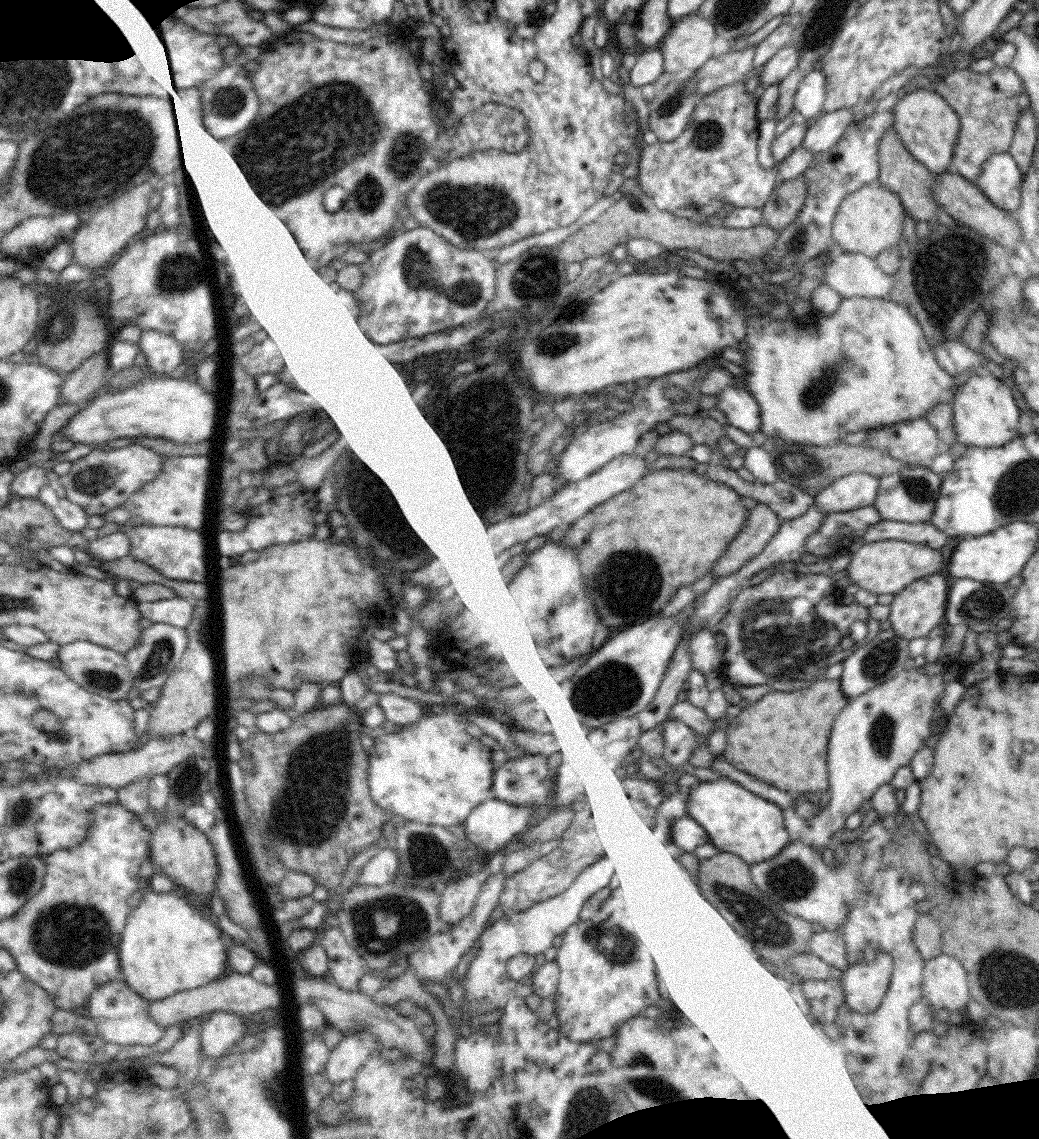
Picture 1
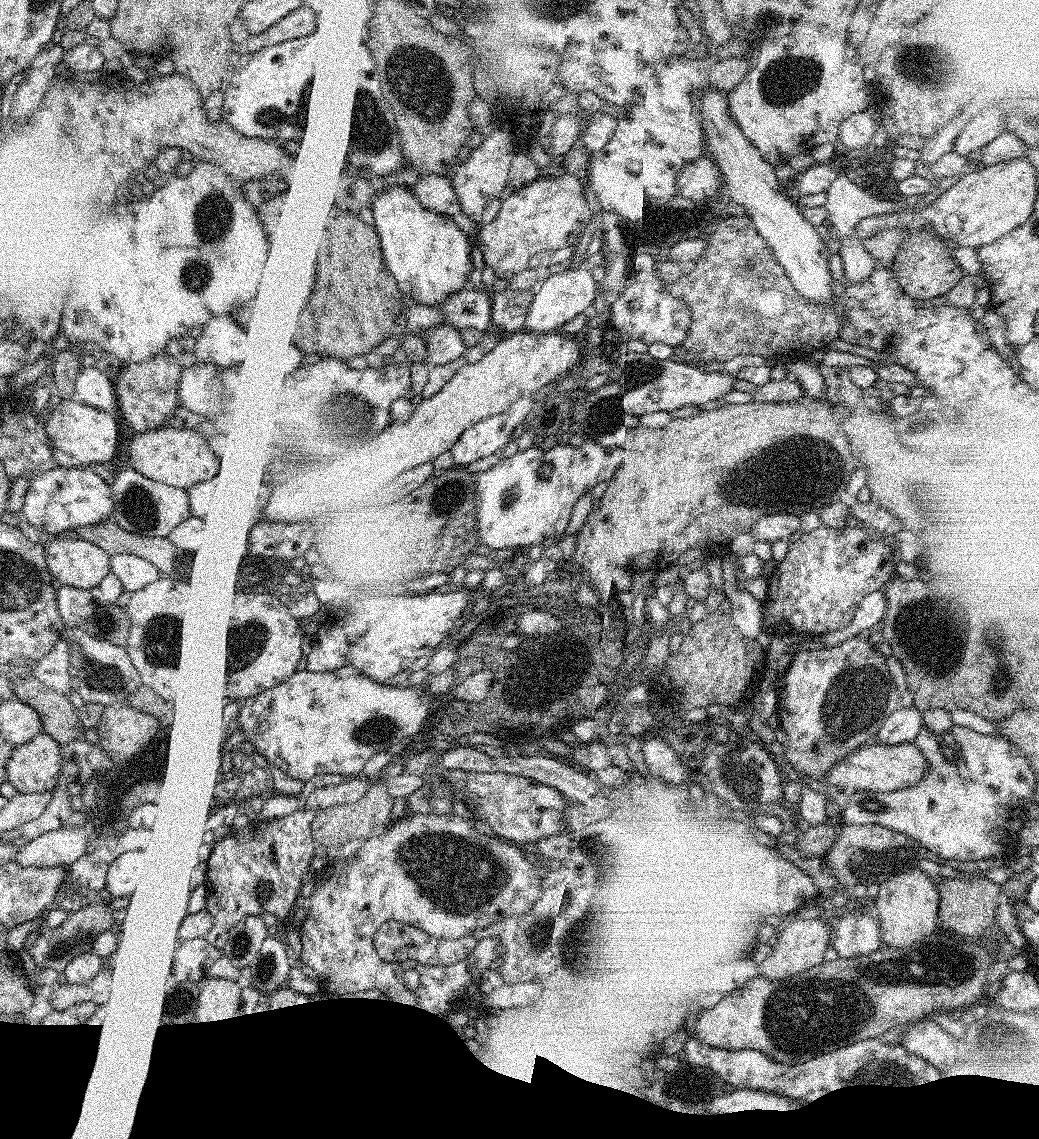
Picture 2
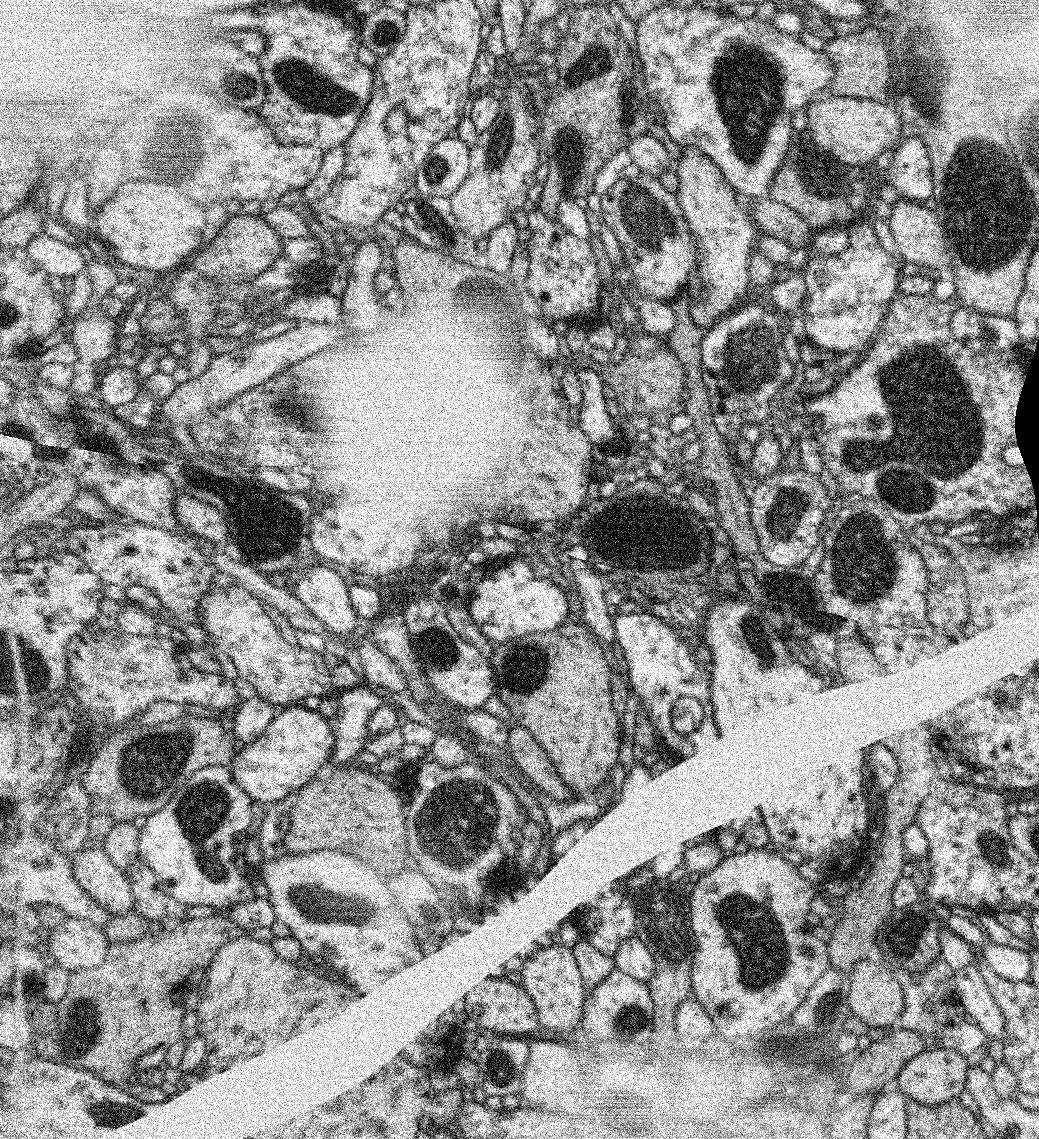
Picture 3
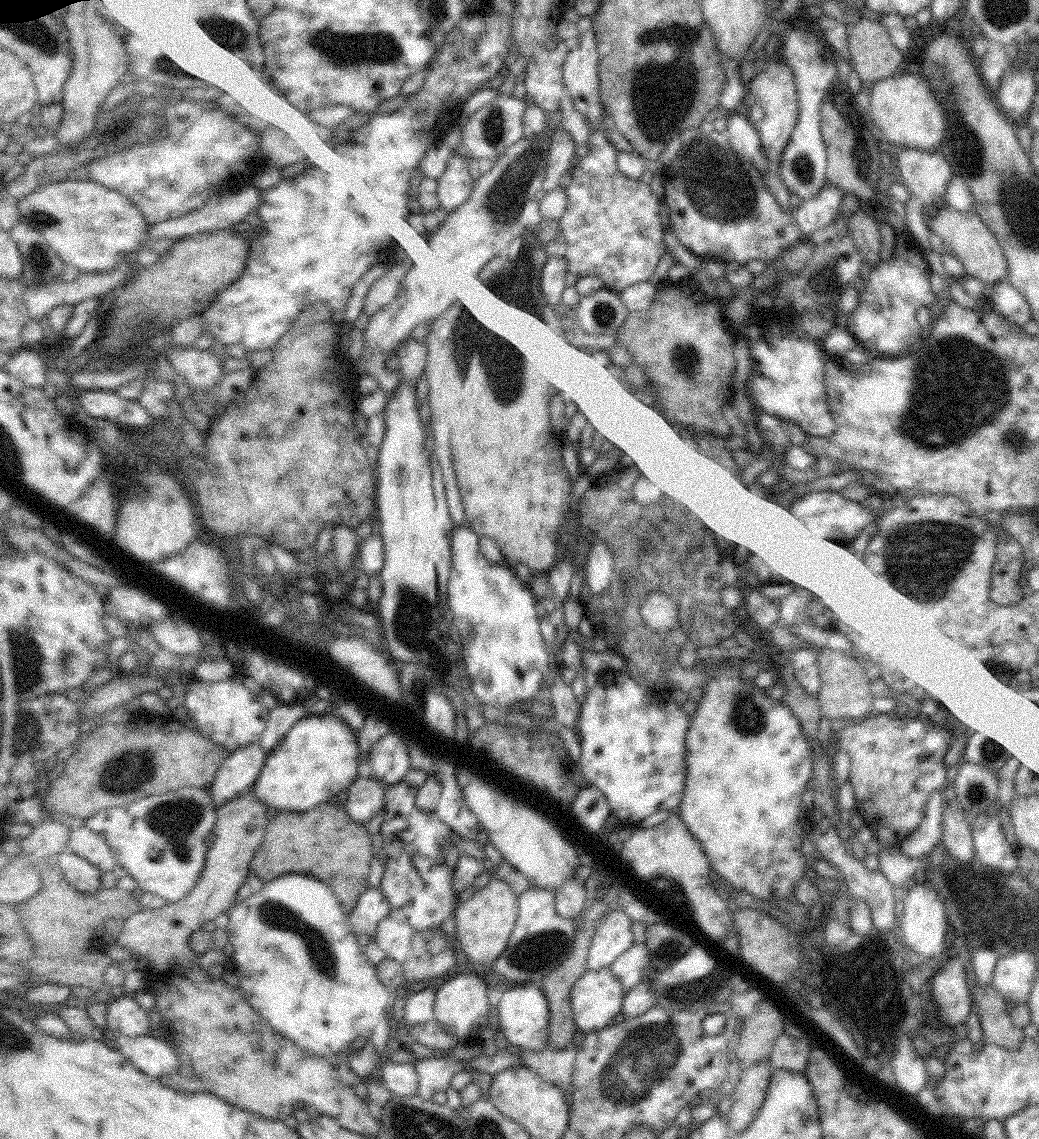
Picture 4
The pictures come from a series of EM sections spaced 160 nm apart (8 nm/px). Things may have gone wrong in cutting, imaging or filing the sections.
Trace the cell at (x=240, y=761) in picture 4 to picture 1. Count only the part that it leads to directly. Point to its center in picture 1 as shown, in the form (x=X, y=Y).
(x=689, y=834)

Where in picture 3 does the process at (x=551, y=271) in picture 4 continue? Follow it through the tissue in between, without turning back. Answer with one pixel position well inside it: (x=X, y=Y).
(x=541, y=338)

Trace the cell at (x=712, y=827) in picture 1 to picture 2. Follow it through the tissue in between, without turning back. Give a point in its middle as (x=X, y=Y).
(x=426, y=256)

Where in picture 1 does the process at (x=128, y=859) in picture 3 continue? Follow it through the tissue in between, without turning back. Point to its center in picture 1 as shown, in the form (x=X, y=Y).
(x=827, y=944)

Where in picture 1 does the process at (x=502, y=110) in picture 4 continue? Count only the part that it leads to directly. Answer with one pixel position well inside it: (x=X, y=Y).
(x=101, y=669)

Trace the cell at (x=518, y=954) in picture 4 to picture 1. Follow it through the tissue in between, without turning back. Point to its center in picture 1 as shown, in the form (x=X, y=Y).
(x=907, y=495)

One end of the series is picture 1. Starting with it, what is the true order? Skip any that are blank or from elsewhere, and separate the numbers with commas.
1, 3, 2, 4

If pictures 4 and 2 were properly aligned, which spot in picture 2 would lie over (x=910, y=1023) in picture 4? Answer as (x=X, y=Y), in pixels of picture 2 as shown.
(x=58, y=864)

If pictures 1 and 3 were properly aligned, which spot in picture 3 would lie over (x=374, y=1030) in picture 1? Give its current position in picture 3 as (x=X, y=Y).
(x=43, y=435)

